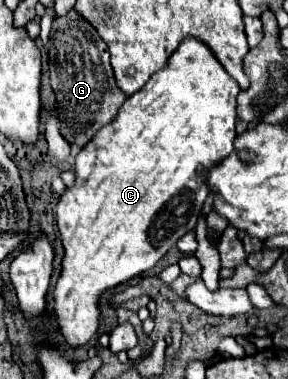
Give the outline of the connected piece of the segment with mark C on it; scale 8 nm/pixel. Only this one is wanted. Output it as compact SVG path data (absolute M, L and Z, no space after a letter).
M189 35L181 41L181 45L175 49L175 53L169 57L169 61L165 63L165 67L157 73L151 75L151 79L145 83L145 87L137 93L133 93L131 97L125 99L125 103L121 105L121 111L117 113L117 119L113 119L113 123L107 123L105 127L101 127L101 131L97 131L97 135L81 149L81 153L75 157L75 175L77 181L71 189L67 189L61 195L61 201L57 203L57 225L59 225L59 233L61 233L61 241L65 247L65 257L63 257L63 271L61 277L57 279L55 285L55 317L59 323L61 333L65 335L67 343L77 347L77 345L85 345L97 331L99 327L99 309L97 309L97 301L101 297L101 293L113 285L119 285L123 281L129 281L131 277L151 269L185 233L193 231L201 213L201 207L209 195L209 189L205 185L205 181L195 175L195 169L199 165L203 167L211 167L217 161L221 161L223 157L227 157L233 151L233 139L235 139L235 123L237 123L237 95L241 93L241 87L237 85L237 81L221 67L221 63L217 61L217 57L213 55L213 51L209 51L207 45L201 45L197 37Z

